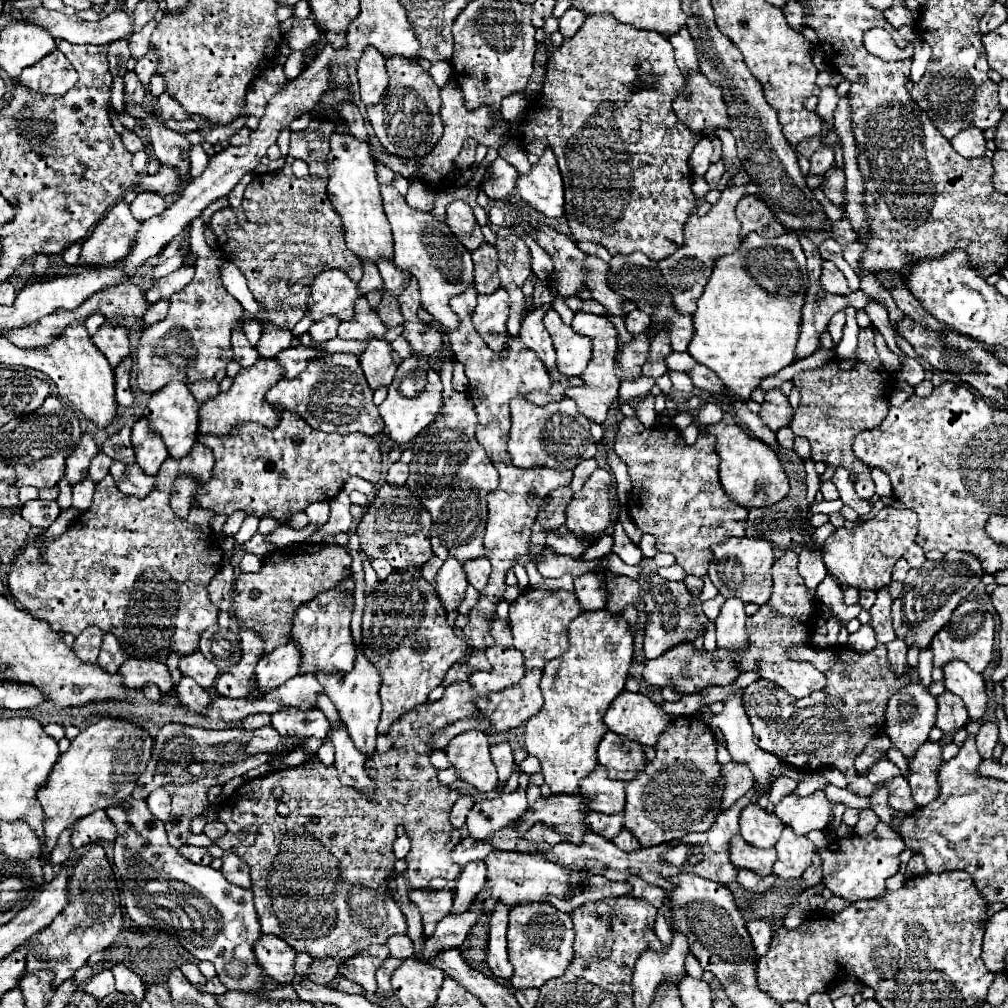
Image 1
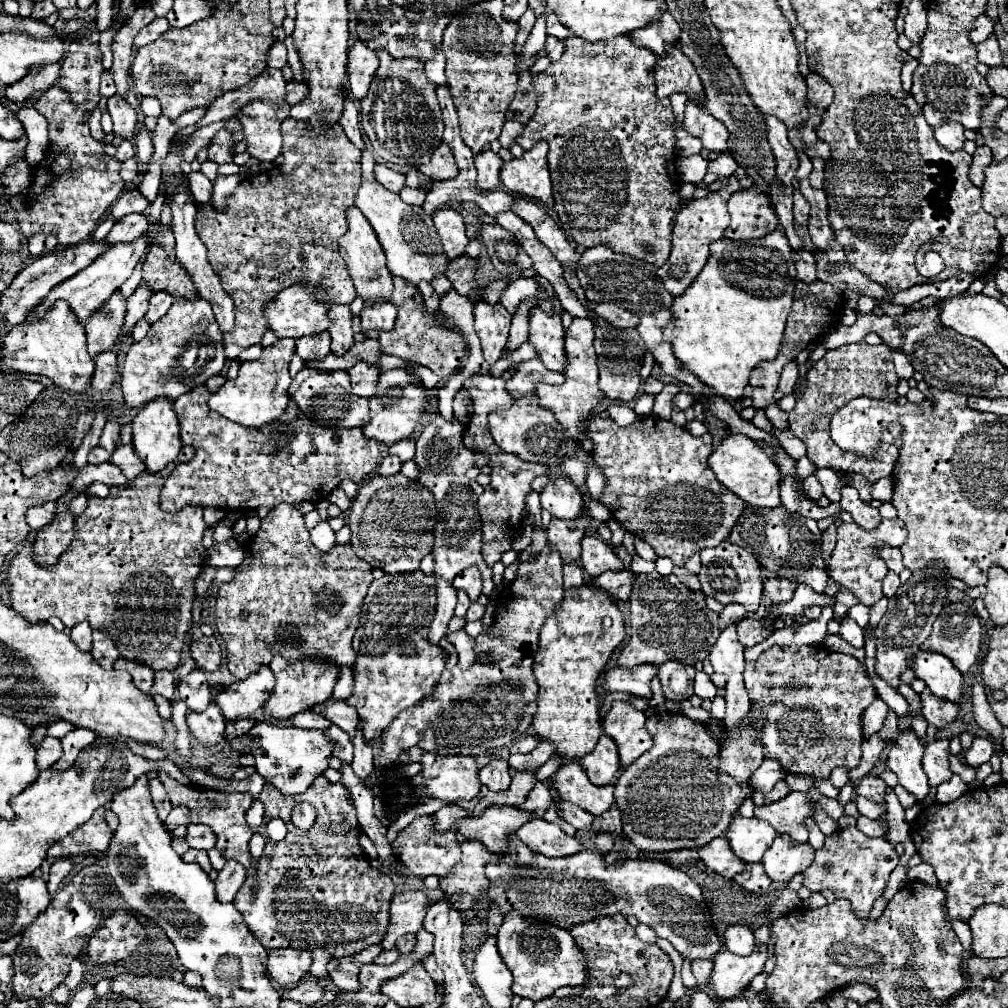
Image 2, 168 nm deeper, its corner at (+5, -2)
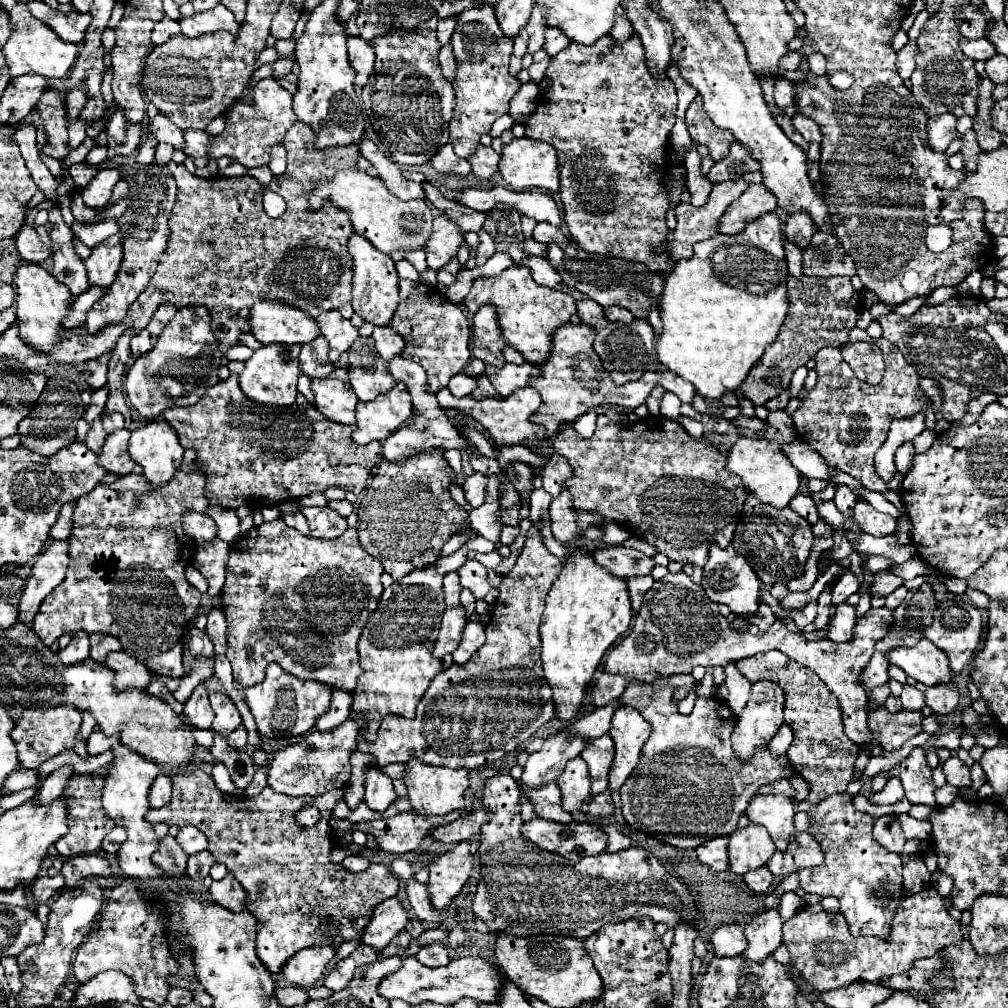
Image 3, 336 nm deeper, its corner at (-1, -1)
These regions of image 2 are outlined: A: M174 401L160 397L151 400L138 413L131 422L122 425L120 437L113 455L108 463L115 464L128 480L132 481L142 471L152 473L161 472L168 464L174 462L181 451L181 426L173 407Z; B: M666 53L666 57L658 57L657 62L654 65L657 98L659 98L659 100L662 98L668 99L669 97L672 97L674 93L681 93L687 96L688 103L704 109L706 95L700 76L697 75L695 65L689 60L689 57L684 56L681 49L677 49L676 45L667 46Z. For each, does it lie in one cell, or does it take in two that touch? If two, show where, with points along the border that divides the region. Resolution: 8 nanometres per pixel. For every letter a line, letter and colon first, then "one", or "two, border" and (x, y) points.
A: two, border (131, 422), (133, 450), (145, 465), (146, 470)
B: one

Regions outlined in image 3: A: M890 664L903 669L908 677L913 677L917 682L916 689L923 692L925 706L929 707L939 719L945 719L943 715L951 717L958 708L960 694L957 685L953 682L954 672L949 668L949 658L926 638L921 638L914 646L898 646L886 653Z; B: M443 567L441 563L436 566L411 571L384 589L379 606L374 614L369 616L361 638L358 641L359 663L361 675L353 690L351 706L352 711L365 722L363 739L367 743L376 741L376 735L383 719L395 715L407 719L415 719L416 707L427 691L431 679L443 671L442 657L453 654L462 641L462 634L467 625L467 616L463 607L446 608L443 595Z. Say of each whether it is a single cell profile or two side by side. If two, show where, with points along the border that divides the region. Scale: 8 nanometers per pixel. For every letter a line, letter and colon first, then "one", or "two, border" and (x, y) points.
A: two, border (952, 680), (939, 682), (936, 685), (917, 682)
B: two, border (446, 608), (439, 620), (437, 638), (431, 652), (440, 659)

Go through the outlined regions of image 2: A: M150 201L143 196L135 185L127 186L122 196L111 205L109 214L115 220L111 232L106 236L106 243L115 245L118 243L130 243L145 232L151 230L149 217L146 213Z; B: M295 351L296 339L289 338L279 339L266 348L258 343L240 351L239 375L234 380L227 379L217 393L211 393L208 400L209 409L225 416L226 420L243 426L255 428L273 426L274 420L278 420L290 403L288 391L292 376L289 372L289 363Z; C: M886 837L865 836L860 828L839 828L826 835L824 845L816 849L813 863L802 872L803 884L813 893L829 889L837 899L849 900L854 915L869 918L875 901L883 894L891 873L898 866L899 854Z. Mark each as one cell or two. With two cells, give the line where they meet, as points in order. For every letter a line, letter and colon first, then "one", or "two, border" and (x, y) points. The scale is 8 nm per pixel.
A: two, border (145, 213), (132, 211), (115, 221)
B: two, border (264, 348), (257, 359), (240, 362)
C: one

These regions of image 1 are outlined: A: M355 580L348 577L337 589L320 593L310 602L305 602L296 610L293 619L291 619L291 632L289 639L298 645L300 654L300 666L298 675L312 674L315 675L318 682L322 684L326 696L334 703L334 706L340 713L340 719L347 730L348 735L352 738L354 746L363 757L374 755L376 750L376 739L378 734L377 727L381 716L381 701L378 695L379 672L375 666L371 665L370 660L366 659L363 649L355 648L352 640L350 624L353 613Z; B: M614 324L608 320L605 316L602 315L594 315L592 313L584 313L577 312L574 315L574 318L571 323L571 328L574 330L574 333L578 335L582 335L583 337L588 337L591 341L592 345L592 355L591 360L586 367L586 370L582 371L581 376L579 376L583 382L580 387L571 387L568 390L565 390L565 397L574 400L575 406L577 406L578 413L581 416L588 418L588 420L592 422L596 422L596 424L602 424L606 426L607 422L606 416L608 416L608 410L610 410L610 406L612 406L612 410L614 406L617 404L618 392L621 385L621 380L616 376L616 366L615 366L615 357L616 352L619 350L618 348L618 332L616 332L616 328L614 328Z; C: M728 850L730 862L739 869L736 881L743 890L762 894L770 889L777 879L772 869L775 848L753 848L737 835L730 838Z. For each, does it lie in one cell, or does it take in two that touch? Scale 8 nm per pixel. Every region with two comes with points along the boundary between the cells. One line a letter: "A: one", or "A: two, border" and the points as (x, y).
A: two, border (357, 649), (350, 671), (336, 672), (331, 675), (324, 675), (319, 672), (315, 675)
B: one
C: two, border (739, 869), (749, 869), (759, 875), (772, 874)

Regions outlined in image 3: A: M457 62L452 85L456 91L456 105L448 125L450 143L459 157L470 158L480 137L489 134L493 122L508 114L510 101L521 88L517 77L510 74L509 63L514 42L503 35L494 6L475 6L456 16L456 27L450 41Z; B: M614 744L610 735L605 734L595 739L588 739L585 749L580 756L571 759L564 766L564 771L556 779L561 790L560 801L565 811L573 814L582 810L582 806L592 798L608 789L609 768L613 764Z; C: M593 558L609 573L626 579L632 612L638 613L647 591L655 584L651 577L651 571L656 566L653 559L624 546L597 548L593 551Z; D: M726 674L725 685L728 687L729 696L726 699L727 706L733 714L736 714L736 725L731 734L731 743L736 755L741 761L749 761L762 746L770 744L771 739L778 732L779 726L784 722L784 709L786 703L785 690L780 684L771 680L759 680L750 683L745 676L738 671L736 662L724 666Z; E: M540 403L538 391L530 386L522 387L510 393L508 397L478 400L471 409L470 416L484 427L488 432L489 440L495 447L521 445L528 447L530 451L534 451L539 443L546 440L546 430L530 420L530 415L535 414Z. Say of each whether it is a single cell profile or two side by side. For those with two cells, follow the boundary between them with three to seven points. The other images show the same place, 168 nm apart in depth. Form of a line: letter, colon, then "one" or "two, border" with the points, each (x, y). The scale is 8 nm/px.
A: one
B: two, border (580, 755), (588, 771), (590, 779), (589, 791), (592, 795)
C: two, border (650, 575), (629, 576), (626, 580)
D: two, border (752, 683), (746, 703), (742, 711), (737, 715)
E: one

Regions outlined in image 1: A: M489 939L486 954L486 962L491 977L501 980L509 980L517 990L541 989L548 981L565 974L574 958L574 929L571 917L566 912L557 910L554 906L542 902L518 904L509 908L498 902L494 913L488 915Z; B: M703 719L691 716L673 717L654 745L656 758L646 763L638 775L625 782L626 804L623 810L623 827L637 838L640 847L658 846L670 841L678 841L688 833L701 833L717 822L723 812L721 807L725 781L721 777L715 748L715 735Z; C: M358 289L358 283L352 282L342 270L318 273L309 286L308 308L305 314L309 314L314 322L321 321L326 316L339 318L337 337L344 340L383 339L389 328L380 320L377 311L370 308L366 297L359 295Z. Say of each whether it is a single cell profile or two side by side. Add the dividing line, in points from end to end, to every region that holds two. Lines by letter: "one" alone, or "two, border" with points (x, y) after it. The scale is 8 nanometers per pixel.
A: two, border (510, 908), (508, 910), (506, 928), (506, 950), (509, 962), (513, 966), (510, 980)
B: one
C: two, border (361, 297), (353, 303), (353, 315), (351, 318), (340, 321)

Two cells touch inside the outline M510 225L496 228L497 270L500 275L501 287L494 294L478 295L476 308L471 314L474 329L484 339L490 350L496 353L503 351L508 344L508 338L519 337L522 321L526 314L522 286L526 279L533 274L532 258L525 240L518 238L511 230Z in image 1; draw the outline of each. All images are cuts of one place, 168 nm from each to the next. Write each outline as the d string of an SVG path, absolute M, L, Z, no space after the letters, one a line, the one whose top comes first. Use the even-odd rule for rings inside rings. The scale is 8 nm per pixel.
M510 225L496 228L497 270L500 275L501 288L506 290L510 301L509 318L506 323L508 338L519 337L522 321L526 314L522 286L533 274L532 258L525 240L518 238Z
M504 288L494 294L477 296L478 304L471 314L474 329L484 339L490 350L503 351L508 344L506 323L509 318L510 301Z

